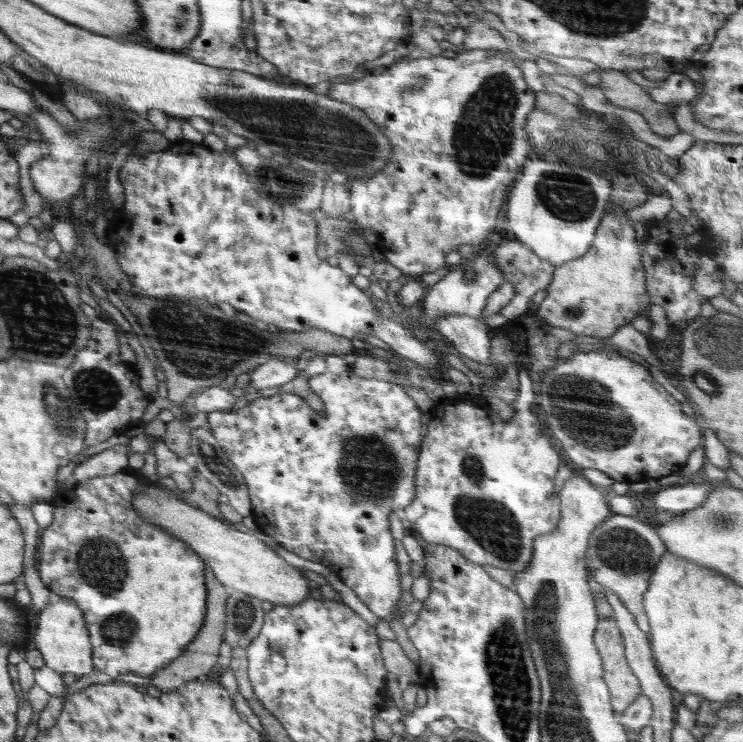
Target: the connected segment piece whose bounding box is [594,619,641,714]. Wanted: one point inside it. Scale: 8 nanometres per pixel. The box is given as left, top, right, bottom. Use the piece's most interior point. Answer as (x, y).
(622, 683)

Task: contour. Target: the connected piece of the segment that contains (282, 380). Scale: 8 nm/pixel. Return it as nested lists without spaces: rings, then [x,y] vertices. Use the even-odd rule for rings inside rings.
[[[270,360],[250,372],[248,387],[255,391],[282,386],[294,380],[300,372],[297,364],[287,364],[284,360]]]

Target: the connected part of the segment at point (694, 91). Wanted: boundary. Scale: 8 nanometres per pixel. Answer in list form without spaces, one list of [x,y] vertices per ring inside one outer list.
[[[686,67],[686,74],[688,77],[682,72],[673,72],[668,78],[660,81],[659,87],[648,89],[652,100],[668,104],[670,102],[691,102],[697,98],[700,88],[694,81],[702,82],[702,74],[692,67]]]

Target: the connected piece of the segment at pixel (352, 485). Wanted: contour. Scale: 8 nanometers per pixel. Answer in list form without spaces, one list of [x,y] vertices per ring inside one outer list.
[[[351,370],[341,374],[325,371],[323,374],[310,377],[308,384],[310,384],[312,392],[322,399],[322,404],[324,404],[322,414],[310,408],[306,400],[300,396],[280,392],[270,396],[270,398],[258,398],[241,410],[210,412],[207,414],[207,422],[204,426],[211,430],[217,443],[228,455],[234,467],[246,479],[245,481],[250,487],[248,492],[250,493],[250,501],[252,501],[251,517],[258,525],[258,530],[275,538],[286,550],[294,552],[302,558],[329,566],[348,588],[354,590],[356,596],[368,606],[374,615],[378,616],[380,620],[390,622],[389,620],[393,618],[391,615],[398,609],[398,599],[402,595],[402,588],[400,588],[400,570],[396,561],[394,538],[390,532],[388,518],[392,512],[401,514],[402,510],[414,500],[414,494],[416,494],[415,479],[423,441],[421,411],[400,385],[374,378],[363,378],[353,374]]]

